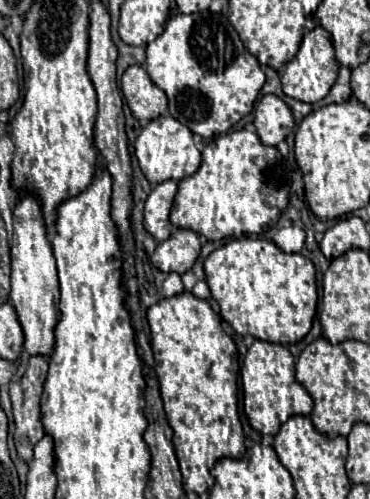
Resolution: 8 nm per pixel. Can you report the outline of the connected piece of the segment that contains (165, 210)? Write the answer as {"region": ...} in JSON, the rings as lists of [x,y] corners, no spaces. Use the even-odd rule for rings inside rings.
{"region":[[[169,179],[159,183],[147,197],[144,206],[144,226],[157,241],[165,241],[171,235],[169,211],[177,193],[177,181]]]}

